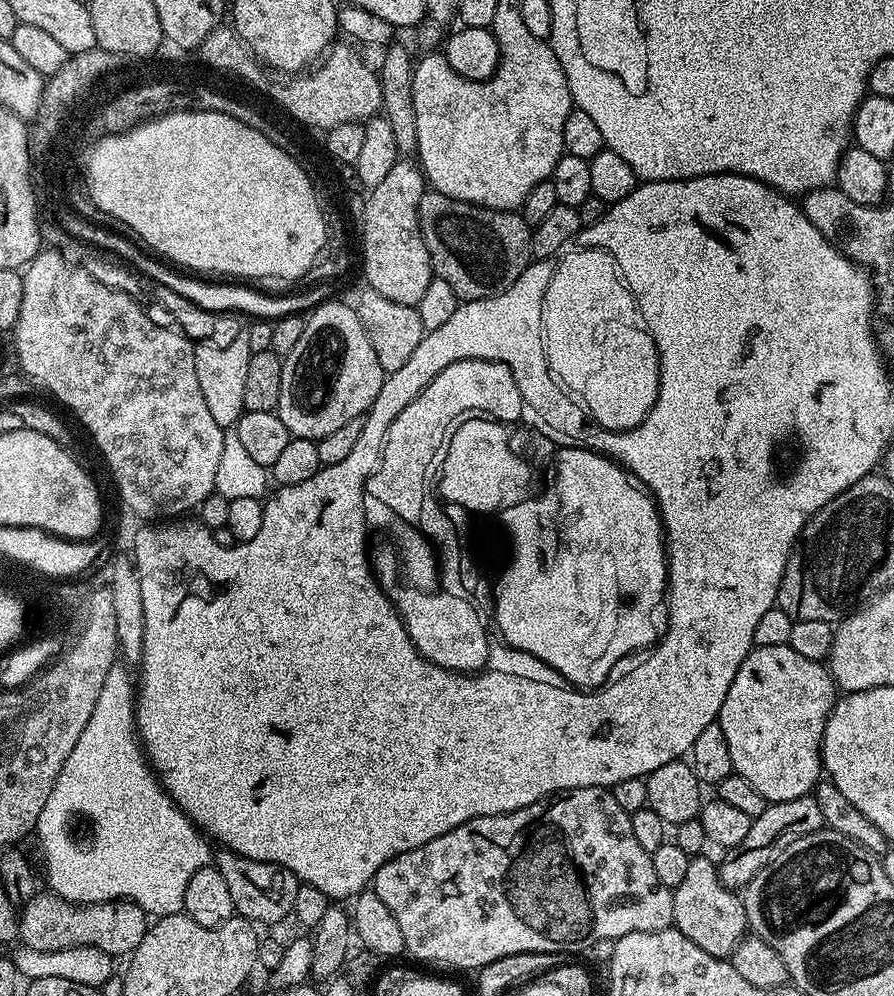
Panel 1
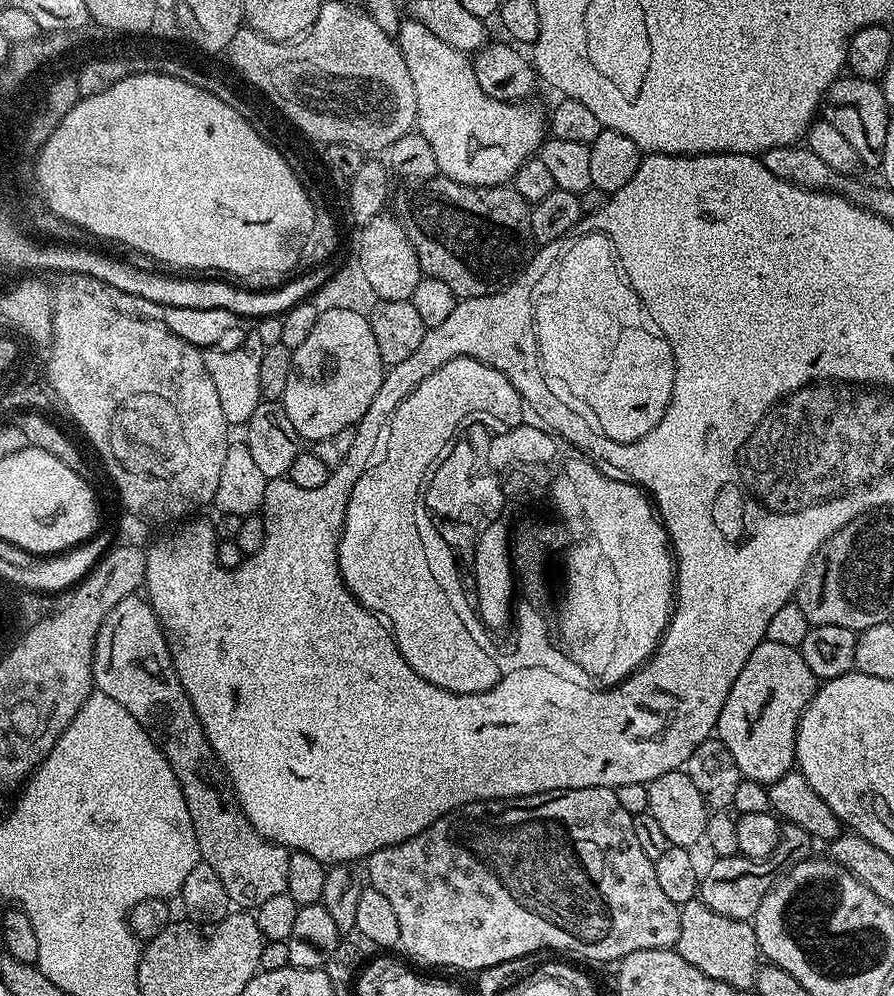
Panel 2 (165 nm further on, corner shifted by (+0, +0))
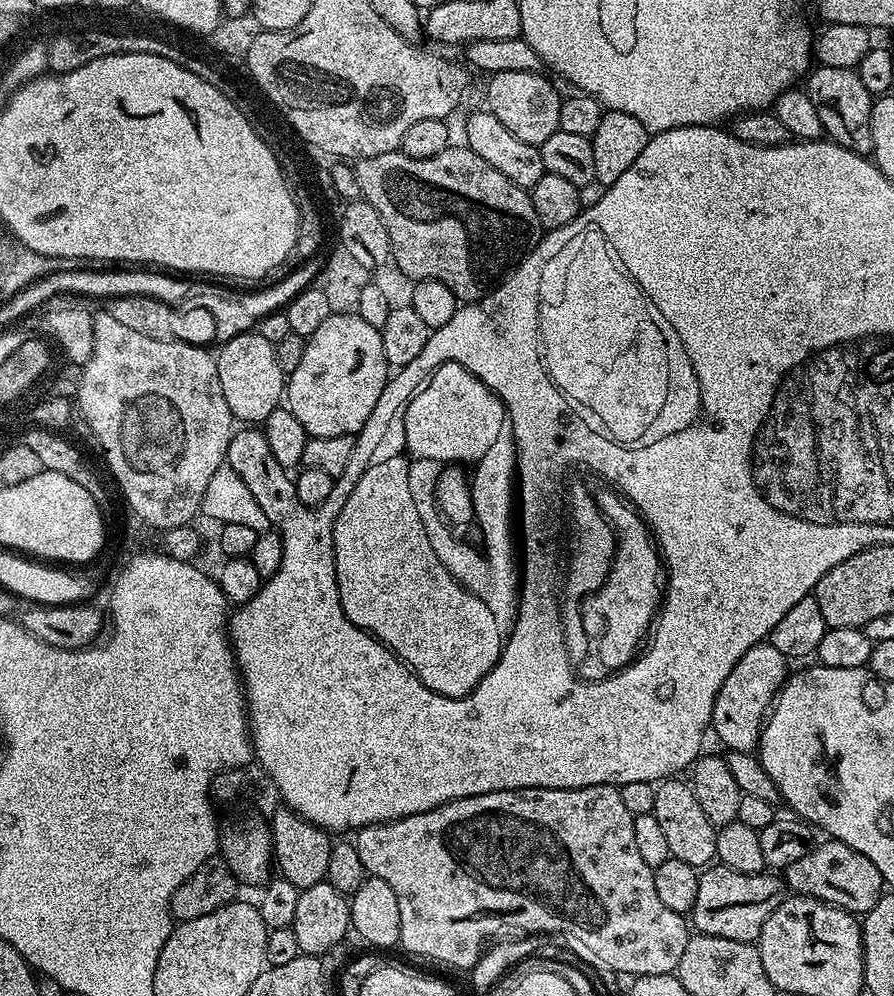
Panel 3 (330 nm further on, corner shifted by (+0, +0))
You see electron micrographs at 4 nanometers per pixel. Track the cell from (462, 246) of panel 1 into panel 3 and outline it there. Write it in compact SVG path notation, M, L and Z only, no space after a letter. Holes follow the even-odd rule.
M449 146L446 150L442 150L442 154L434 154L426 158L410 158L402 150L397 150L355 161L354 167L358 174L361 197L368 200L370 206L374 206L374 210L378 210L378 214L386 226L386 234L390 234L392 262L396 264L398 270L402 274L408 275L412 281L433 280L434 282L442 282L442 286L450 286L450 290L454 290L457 301L479 302L512 269L519 266L531 252L535 252L536 247L542 243L542 229L538 222L538 214L534 214L534 202L529 189L514 186L514 182L510 182L510 178L506 178L500 171L494 170L494 166L490 166L490 162L486 162L483 158L478 158L478 154L474 154L474 150L470 150L467 146L459 147Z

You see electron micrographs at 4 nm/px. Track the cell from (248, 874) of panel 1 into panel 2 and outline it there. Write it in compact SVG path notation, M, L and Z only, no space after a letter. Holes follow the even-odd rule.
M143 595L122 598L122 602L118 602L118 606L114 606L110 614L106 614L100 633L96 635L92 655L92 680L95 691L106 694L106 698L114 698L118 706L130 710L130 718L134 718L136 725L146 730L152 741L160 745L162 754L166 762L170 762L170 770L174 770L174 778L178 778L178 786L186 798L186 810L190 810L190 822L194 822L194 834L198 838L200 859L210 866L210 870L214 870L214 874L218 874L218 882L226 886L229 901L241 909L256 910L252 908L259 904L271 905L277 896L285 895L289 849L258 834L250 818L246 818L241 810L223 766L212 754L212 747L190 702L188 692L178 678L172 652L168 648L168 637L165 636L152 605Z

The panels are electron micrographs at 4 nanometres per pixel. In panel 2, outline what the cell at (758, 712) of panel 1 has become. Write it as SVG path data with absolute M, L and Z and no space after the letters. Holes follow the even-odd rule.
M765 639L754 646L754 654L746 658L742 674L734 678L734 686L730 686L730 694L726 694L726 706L722 706L722 714L718 714L715 731L726 750L734 754L743 779L767 786L793 771L798 722L817 687L816 676L810 674L810 666L802 662L799 648Z

